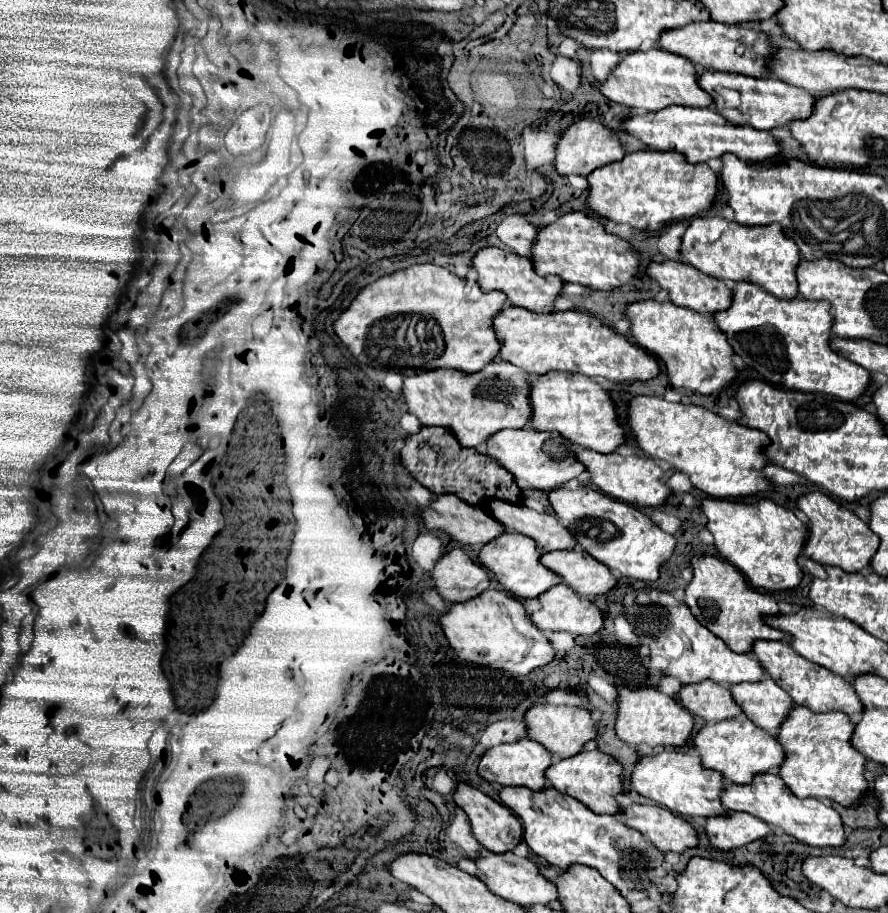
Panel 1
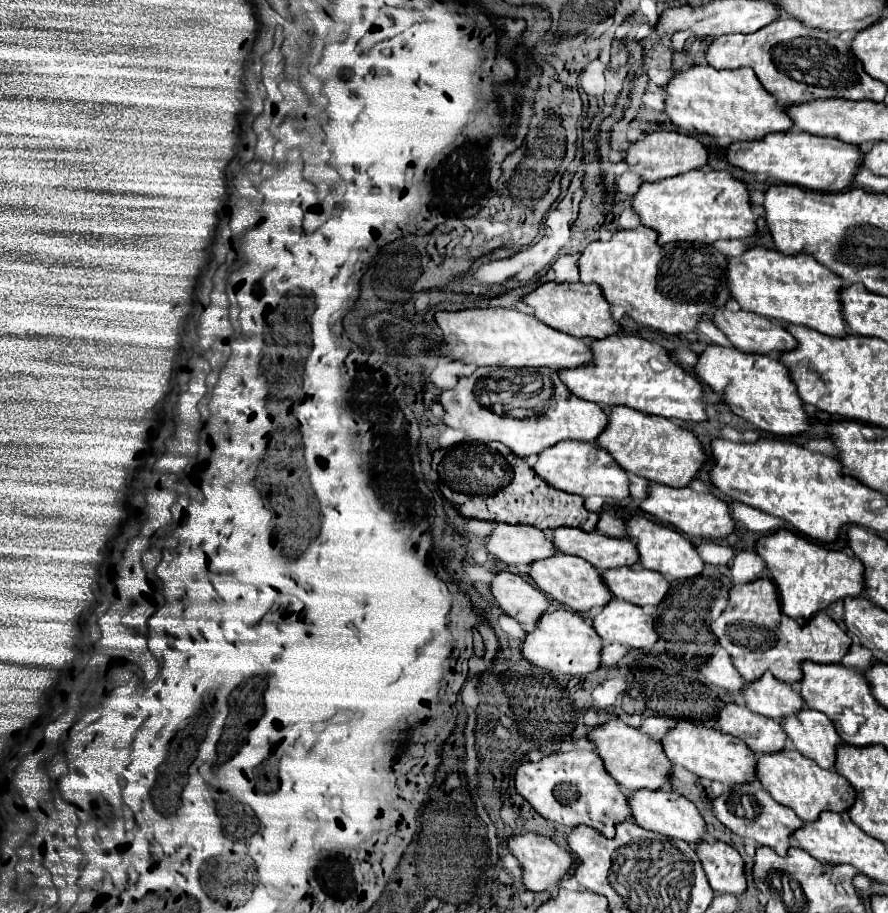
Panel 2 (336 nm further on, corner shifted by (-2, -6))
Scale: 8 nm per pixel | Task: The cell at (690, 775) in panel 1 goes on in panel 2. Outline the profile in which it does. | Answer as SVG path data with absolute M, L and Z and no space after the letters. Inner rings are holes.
M746 782L734 786L732 792L724 792L720 796L714 796L710 800L716 818L730 828L740 838L756 840L762 846L772 848L778 856L786 856L786 850L790 848L790 834L802 826L802 820L794 814L794 810L774 802L774 798L758 784L758 782Z

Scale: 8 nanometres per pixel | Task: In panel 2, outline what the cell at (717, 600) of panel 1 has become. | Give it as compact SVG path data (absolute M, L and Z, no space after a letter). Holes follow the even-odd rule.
M758 578L756 586L732 586L728 606L712 622L712 632L730 652L736 670L746 682L752 682L764 672L772 672L778 680L792 684L802 678L800 664L804 660L818 664L840 662L852 644L850 636L826 612L818 612L806 624L798 624L782 614L776 588L768 578Z

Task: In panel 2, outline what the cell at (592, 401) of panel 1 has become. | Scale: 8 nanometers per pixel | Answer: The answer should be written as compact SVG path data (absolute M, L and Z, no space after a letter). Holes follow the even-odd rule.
M610 406L610 426L602 430L594 444L602 446L608 454L614 454L614 460L626 472L674 488L682 488L694 480L700 466L706 462L706 454L690 430L668 418L638 412L628 406Z

